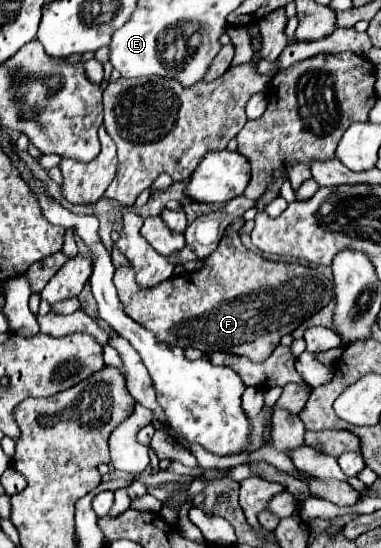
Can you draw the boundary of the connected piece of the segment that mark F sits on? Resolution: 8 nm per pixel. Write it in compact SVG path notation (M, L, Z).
M228 232L222 236L216 252L208 256L208 262L202 270L184 274L184 276L172 276L164 280L162 284L154 288L140 288L134 282L134 270L130 266L116 268L114 284L120 296L120 302L124 306L124 312L144 328L148 328L156 340L166 342L170 346L180 348L198 348L204 354L210 354L214 350L246 356L252 362L262 362L278 344L284 334L290 334L298 324L302 324L306 318L310 318L314 312L324 308L330 302L332 286L330 280L316 268L308 264L288 264L288 262L272 262L262 258L256 252L250 252L236 232Z

